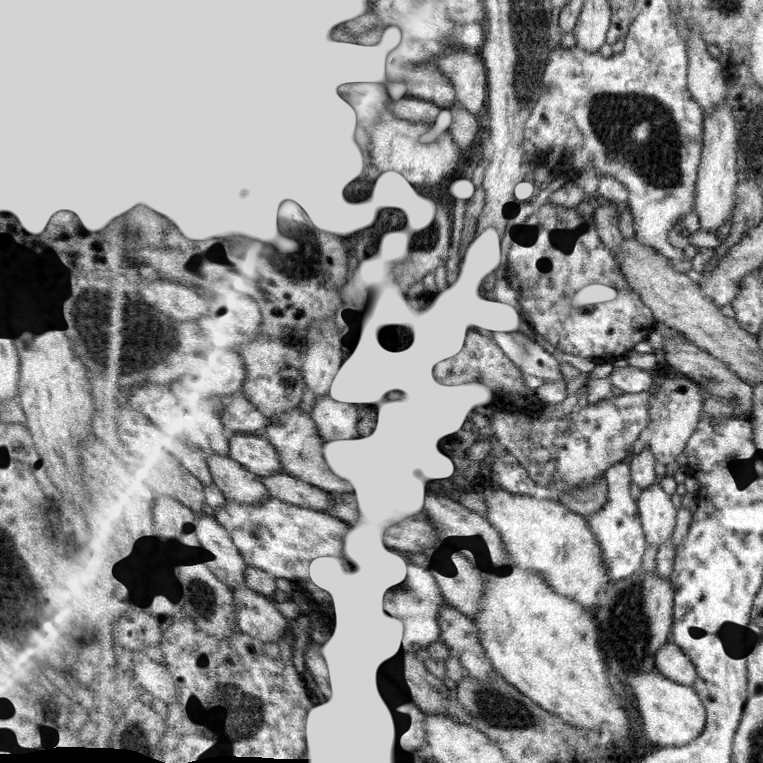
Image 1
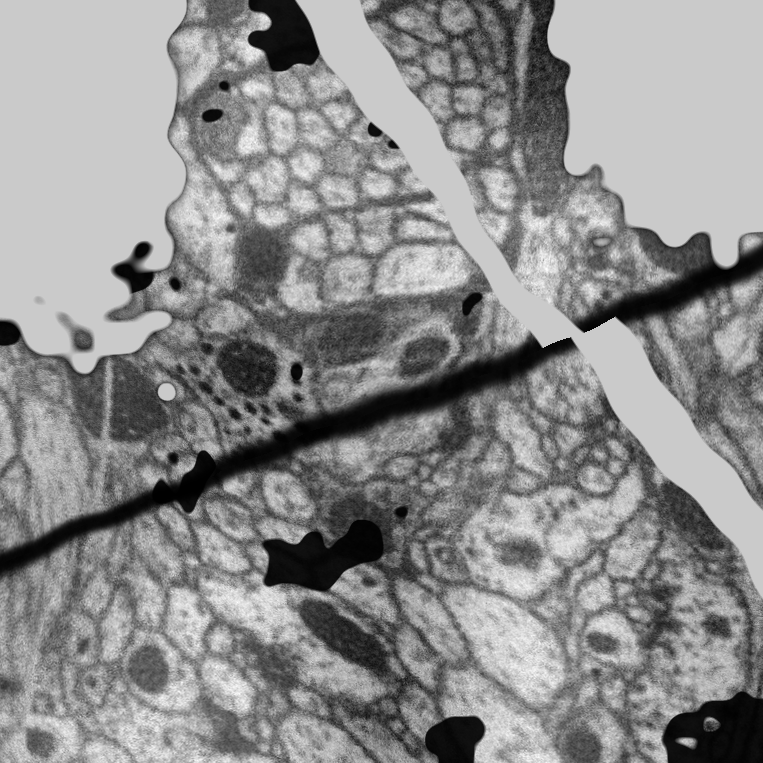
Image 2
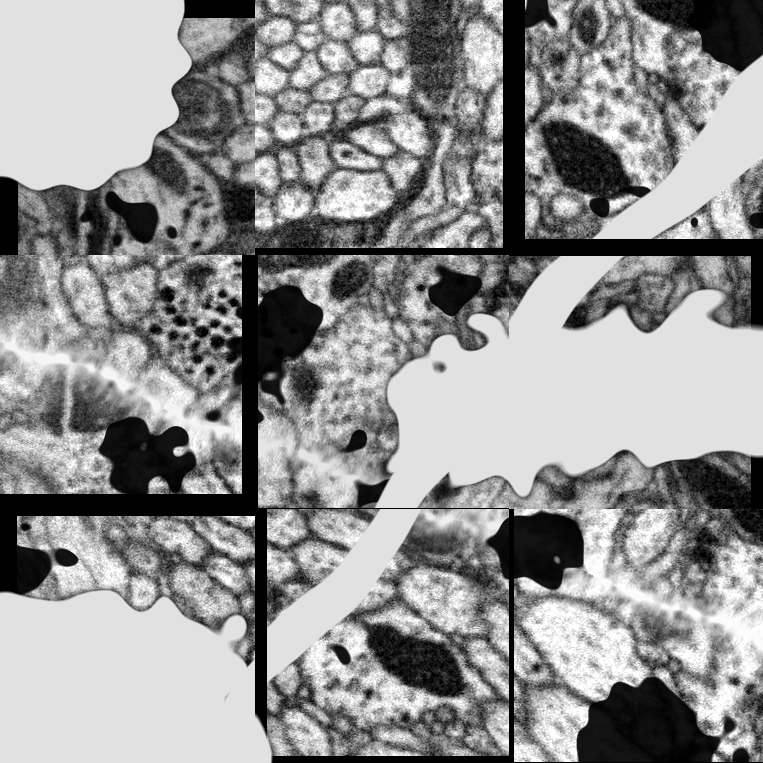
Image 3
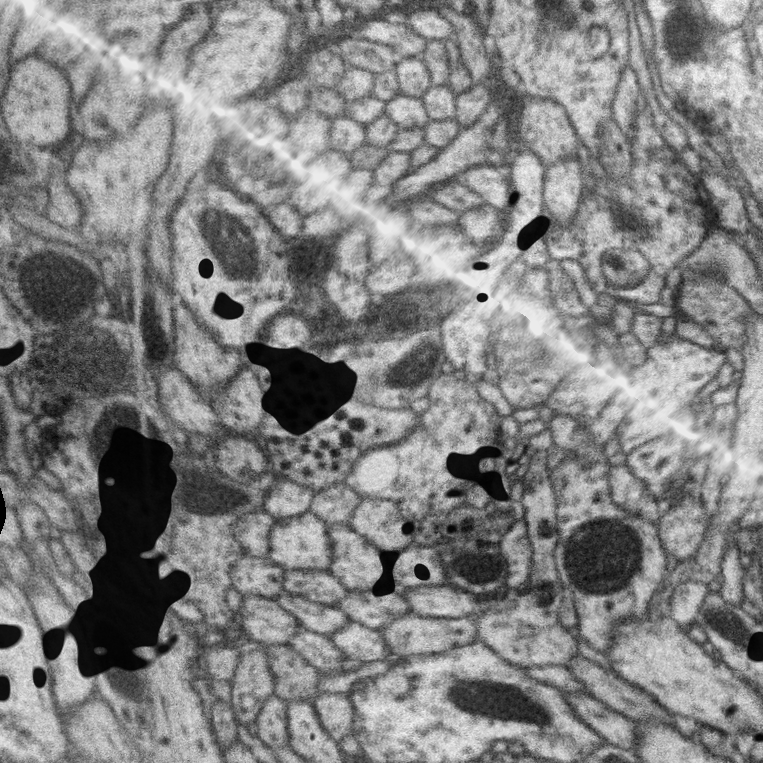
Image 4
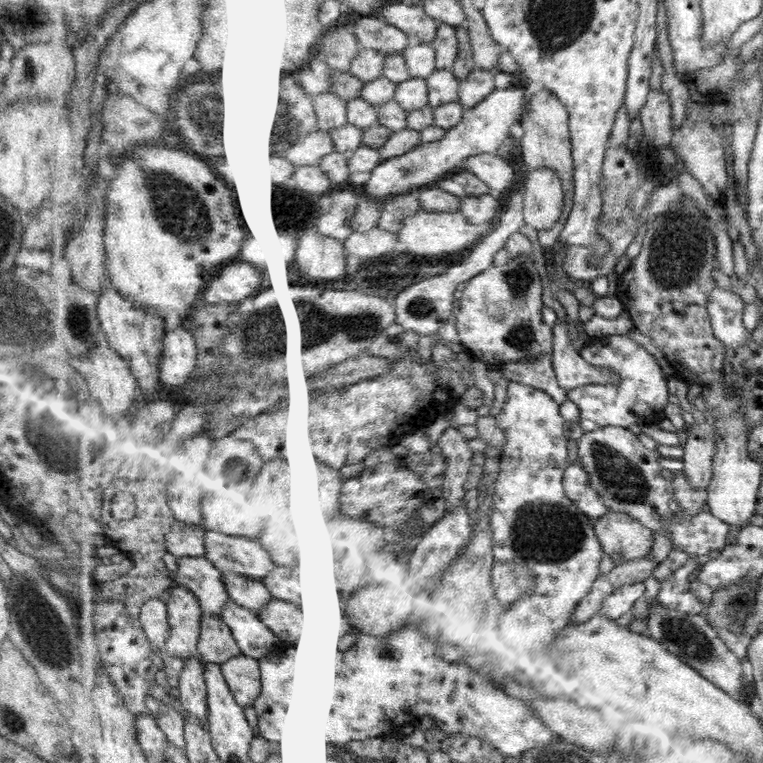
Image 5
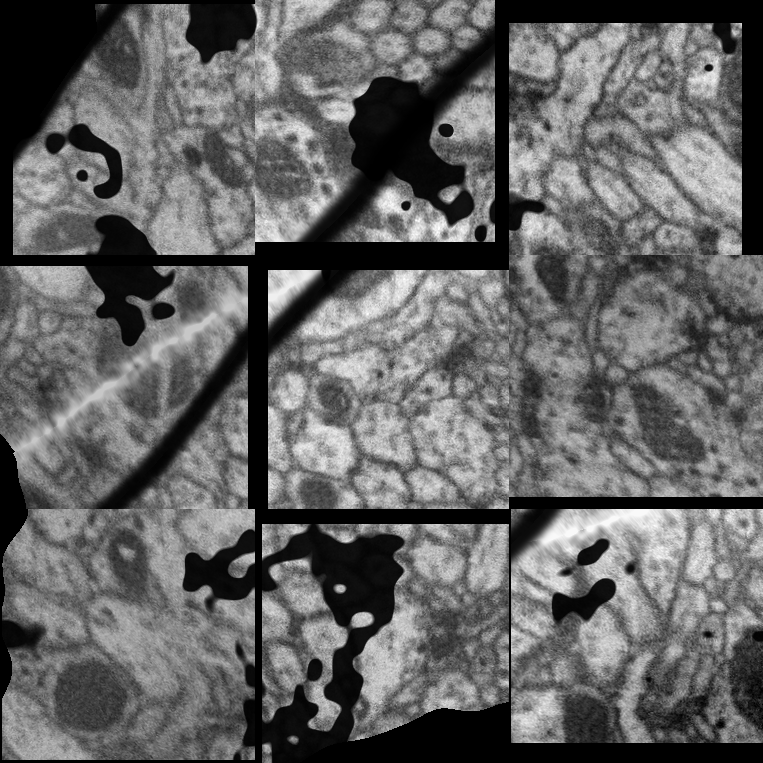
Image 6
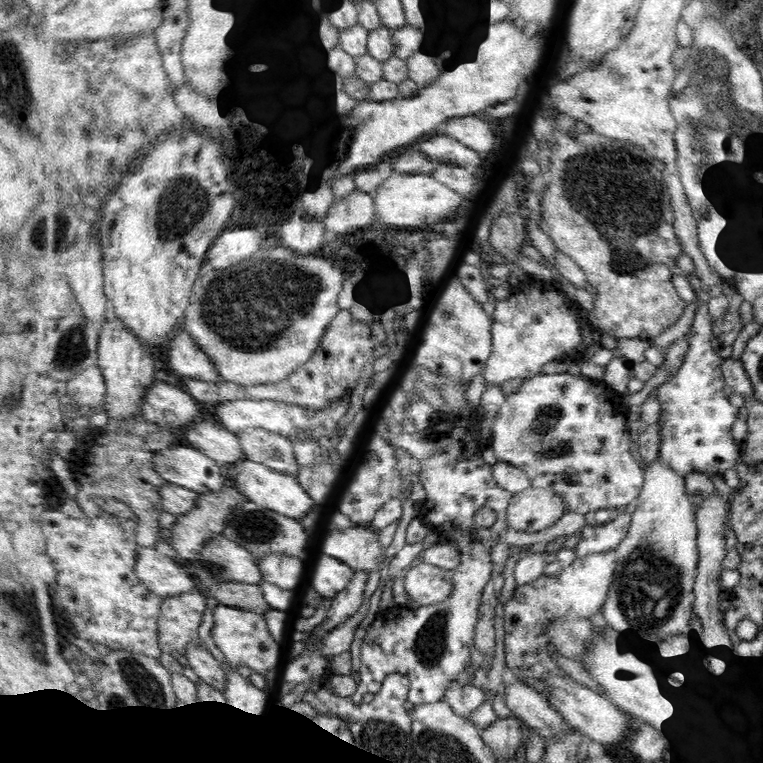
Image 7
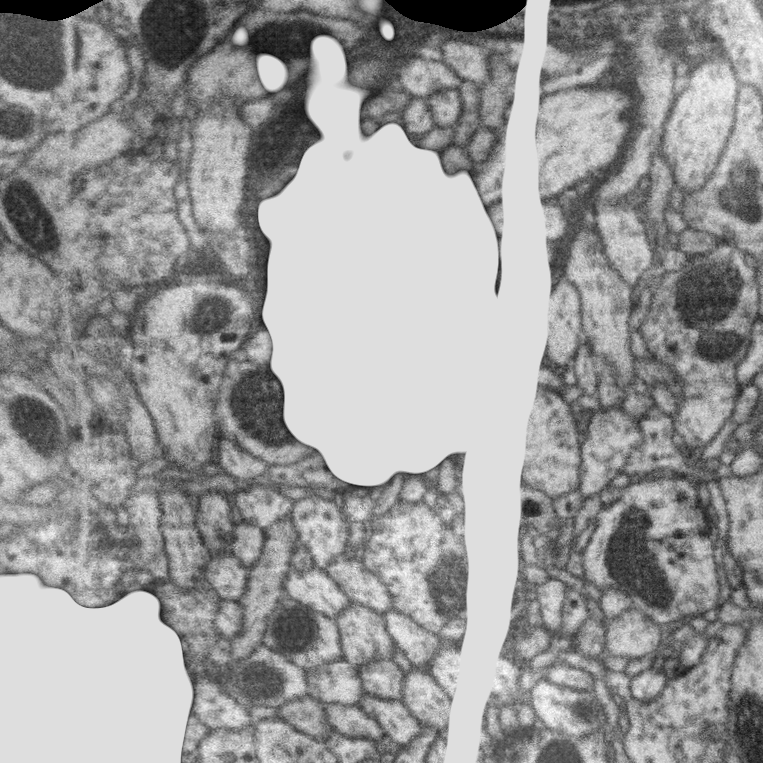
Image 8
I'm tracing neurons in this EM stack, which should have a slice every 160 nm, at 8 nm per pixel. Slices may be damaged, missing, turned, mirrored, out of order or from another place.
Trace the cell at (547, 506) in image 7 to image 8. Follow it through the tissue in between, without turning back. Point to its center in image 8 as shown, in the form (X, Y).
(634, 636)

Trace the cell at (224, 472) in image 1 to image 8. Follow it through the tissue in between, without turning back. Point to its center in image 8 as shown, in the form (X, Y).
(398, 722)

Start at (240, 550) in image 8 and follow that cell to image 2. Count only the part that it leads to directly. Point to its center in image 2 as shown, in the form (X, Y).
(198, 426)

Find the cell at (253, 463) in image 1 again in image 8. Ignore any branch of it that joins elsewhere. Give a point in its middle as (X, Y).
(387, 680)

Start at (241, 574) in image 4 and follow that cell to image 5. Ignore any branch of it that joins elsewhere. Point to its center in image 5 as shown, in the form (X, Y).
(184, 541)

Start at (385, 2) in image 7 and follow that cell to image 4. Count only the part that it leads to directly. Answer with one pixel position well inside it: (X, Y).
(415, 77)

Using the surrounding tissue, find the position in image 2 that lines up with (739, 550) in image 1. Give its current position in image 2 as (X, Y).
(702, 666)

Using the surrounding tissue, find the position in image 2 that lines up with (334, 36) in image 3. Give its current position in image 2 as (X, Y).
(446, 89)

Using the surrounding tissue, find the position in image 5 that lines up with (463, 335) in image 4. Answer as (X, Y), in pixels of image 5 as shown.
(424, 294)

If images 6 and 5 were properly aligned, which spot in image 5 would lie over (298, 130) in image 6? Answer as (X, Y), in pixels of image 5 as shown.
(209, 188)

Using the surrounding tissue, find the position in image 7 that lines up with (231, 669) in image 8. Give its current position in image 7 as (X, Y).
(191, 557)

